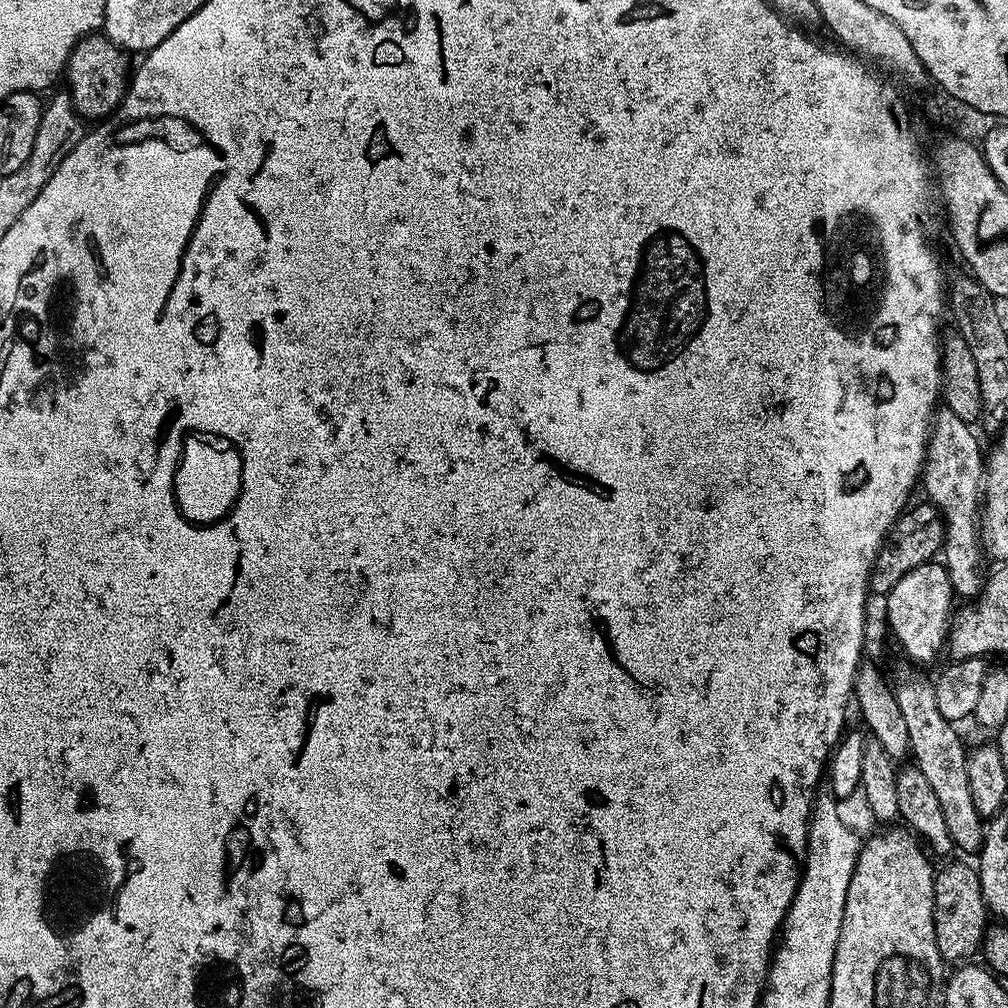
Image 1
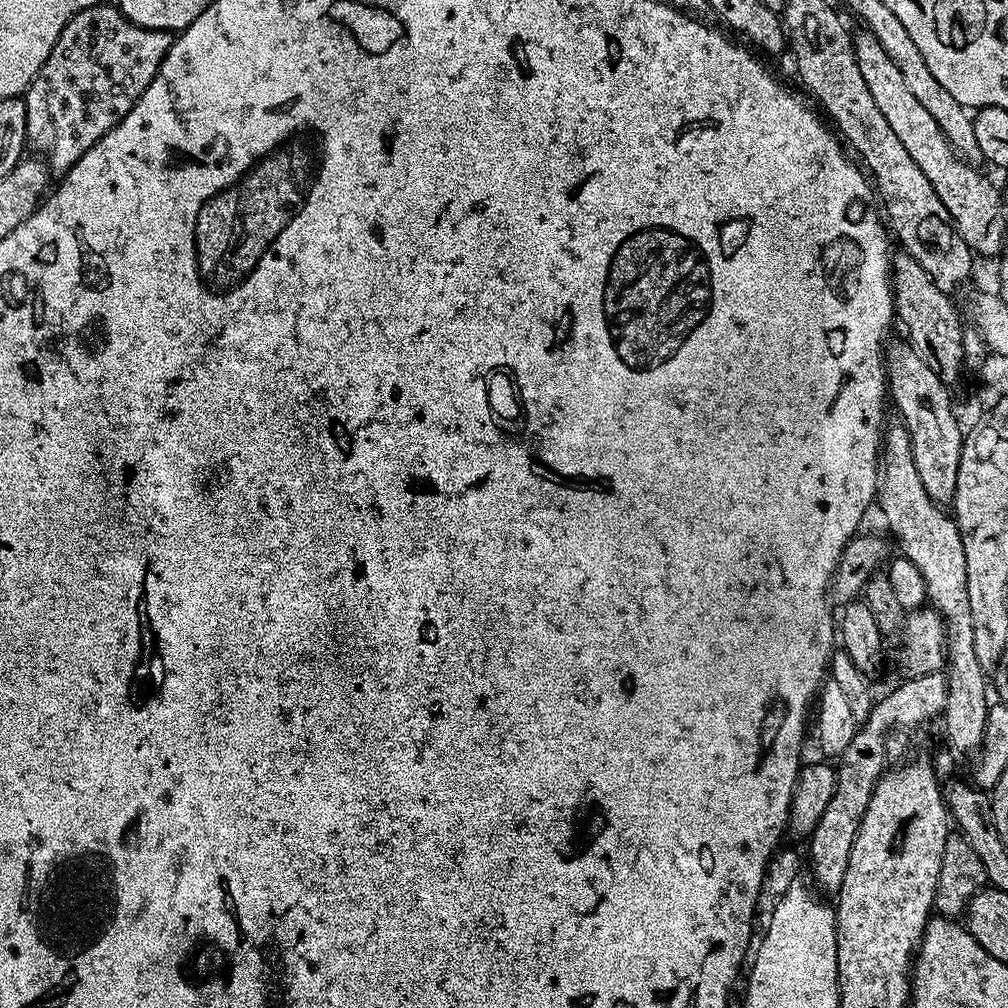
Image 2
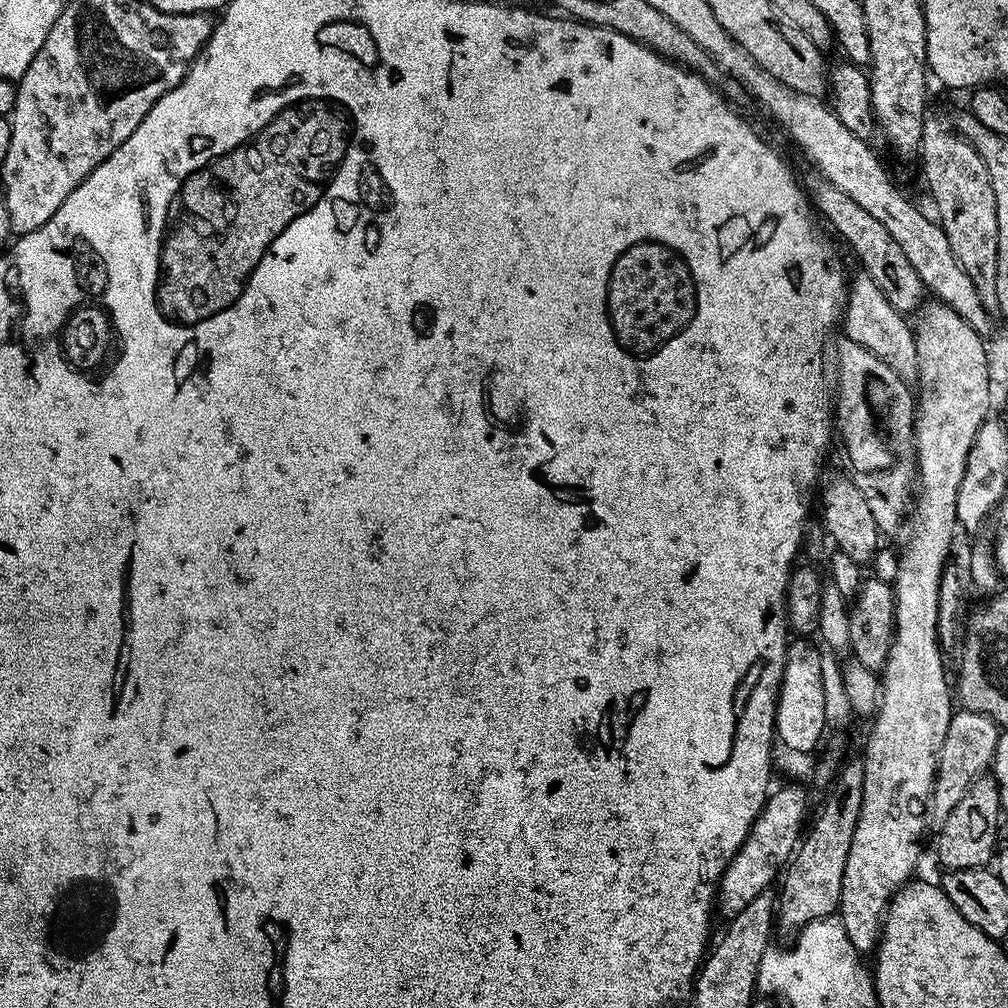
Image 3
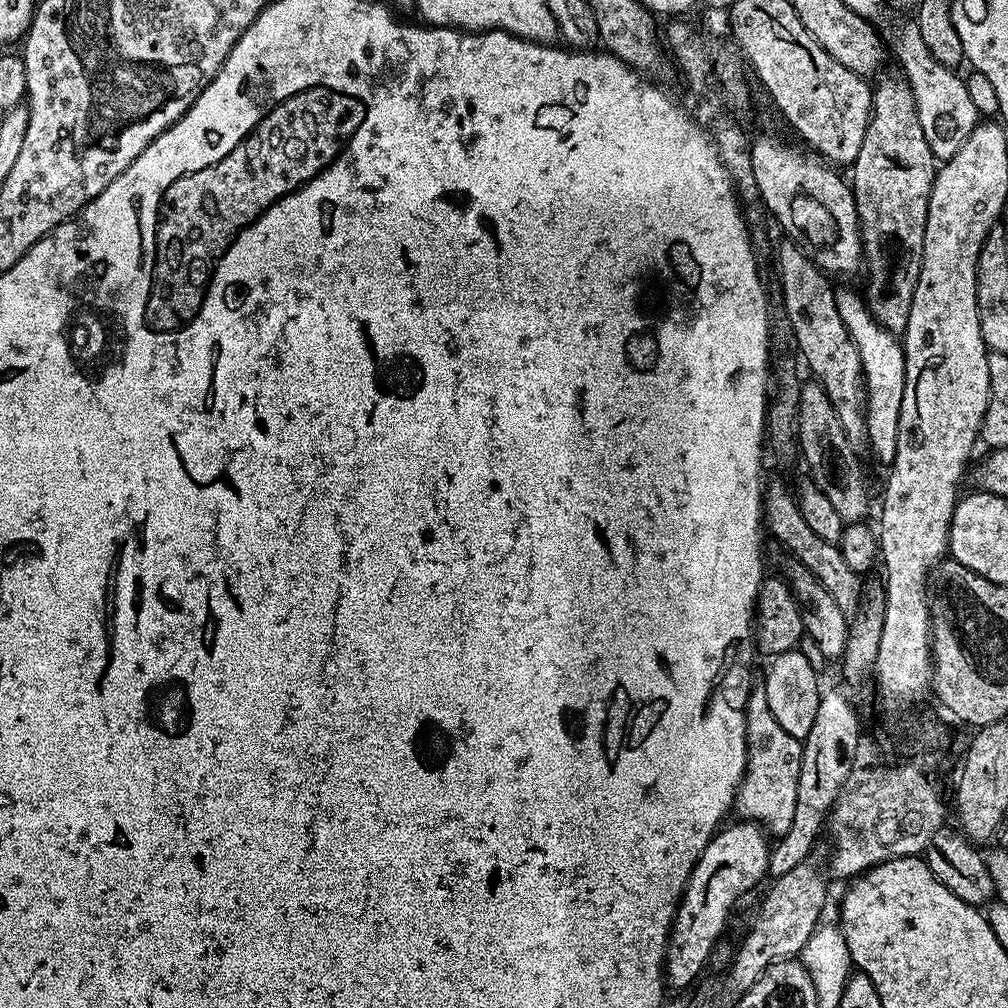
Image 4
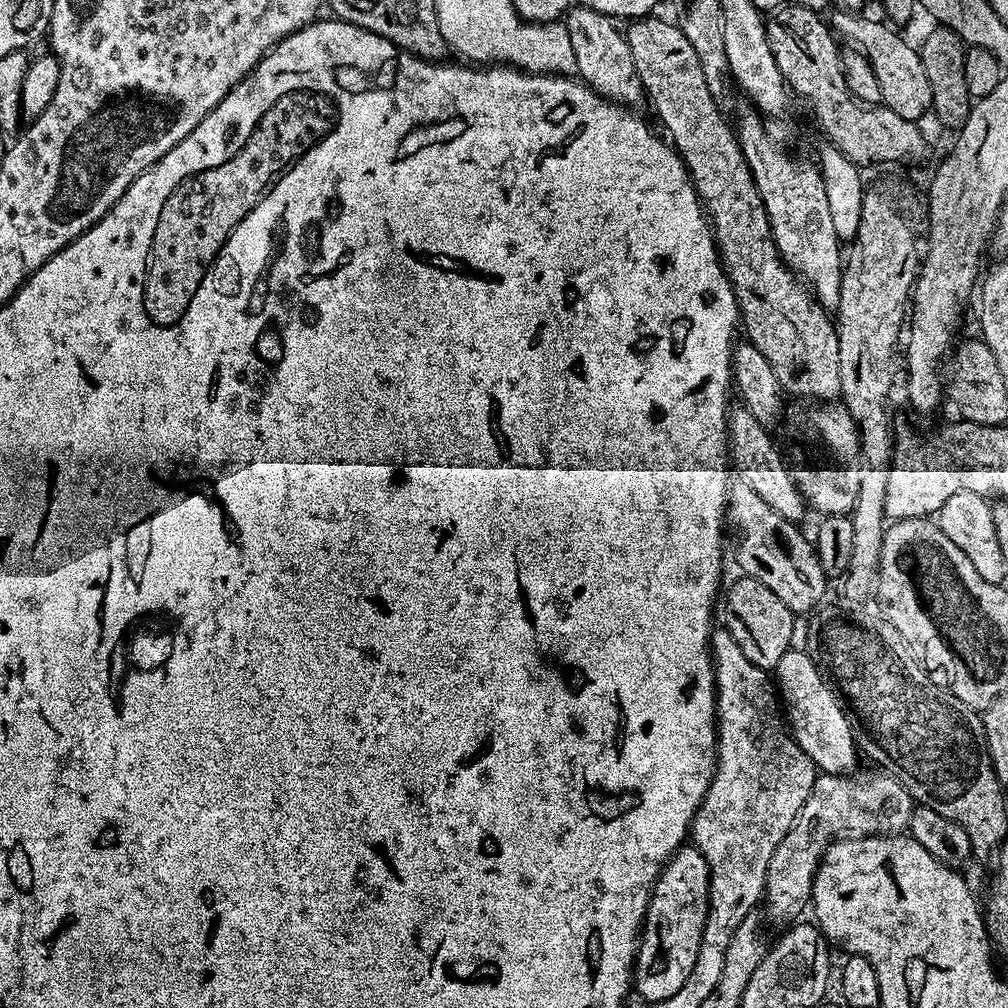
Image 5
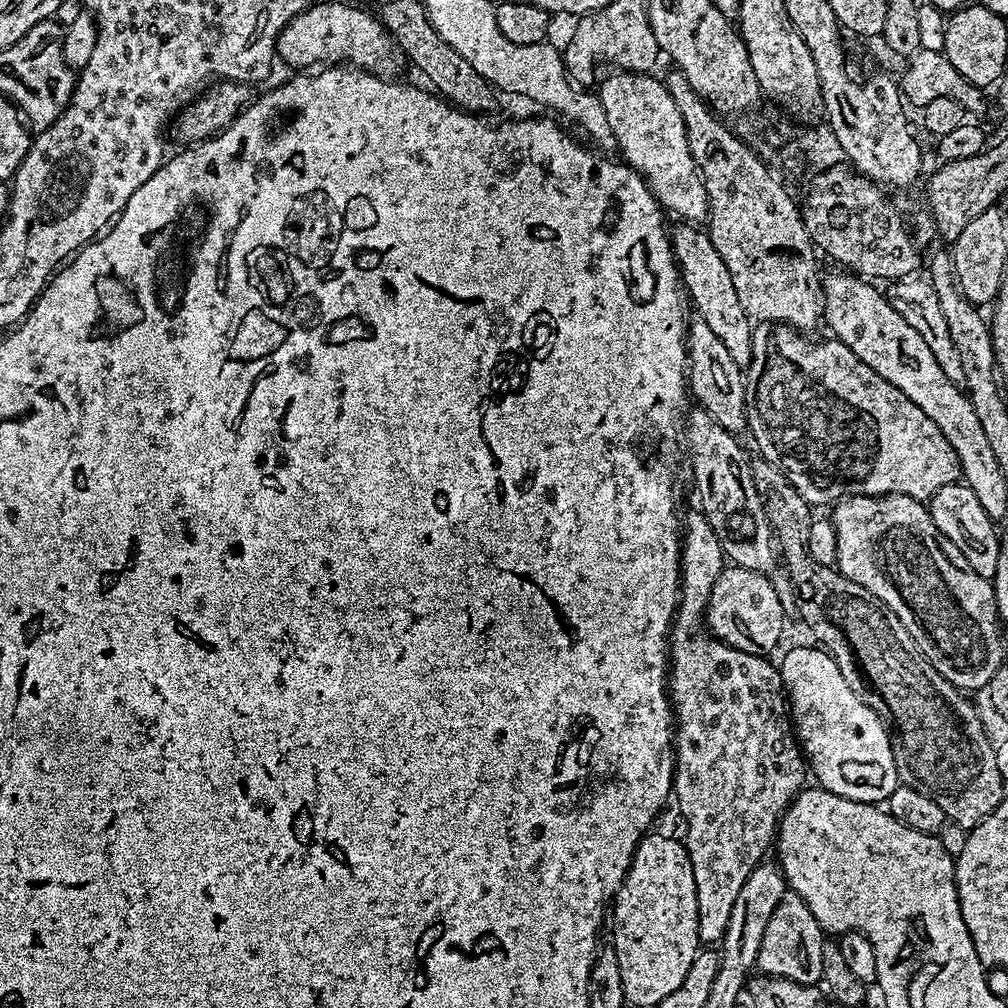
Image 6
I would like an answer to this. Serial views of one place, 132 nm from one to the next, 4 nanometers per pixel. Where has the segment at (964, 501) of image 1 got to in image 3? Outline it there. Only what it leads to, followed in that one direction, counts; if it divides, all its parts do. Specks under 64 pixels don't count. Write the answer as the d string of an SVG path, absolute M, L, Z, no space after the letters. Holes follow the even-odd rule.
M857 274L851 277L846 288L846 299L842 309L843 335L847 339L858 342L858 346L866 346L870 354L882 358L894 374L898 374L904 380L915 381L918 374L918 350L916 349L916 333L913 325L906 321L905 313L894 310L890 302L886 302L886 294L874 286L874 282L868 276Z

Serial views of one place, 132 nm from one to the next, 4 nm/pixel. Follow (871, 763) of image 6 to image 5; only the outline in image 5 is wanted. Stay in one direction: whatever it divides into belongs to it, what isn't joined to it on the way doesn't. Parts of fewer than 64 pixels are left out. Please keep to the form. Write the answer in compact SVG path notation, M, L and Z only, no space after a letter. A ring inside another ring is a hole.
M789 651L776 663L774 680L778 685L783 707L784 704L788 707L786 720L790 725L790 731L796 737L802 751L812 759L821 773L851 773L857 767L855 764L856 756L858 757L852 721L848 719L848 713L842 707L841 701L834 695L833 685L826 679L825 673L816 667L816 661L807 651Z

